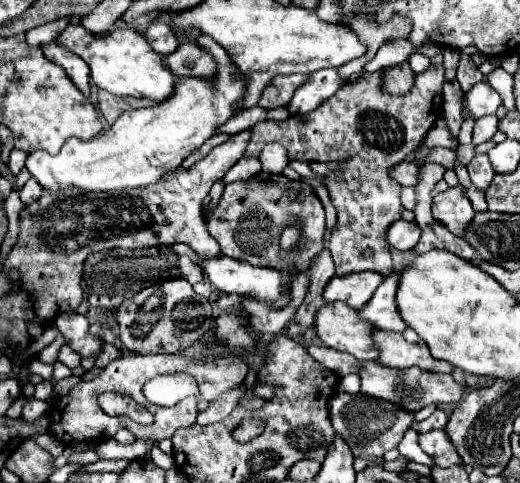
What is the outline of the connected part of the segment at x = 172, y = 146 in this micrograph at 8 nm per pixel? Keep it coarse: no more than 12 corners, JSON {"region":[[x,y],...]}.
{"region":[[221,44],[215,88],[179,78],[153,108],[25,168],[51,194],[147,186],[235,116],[245,78]]}

